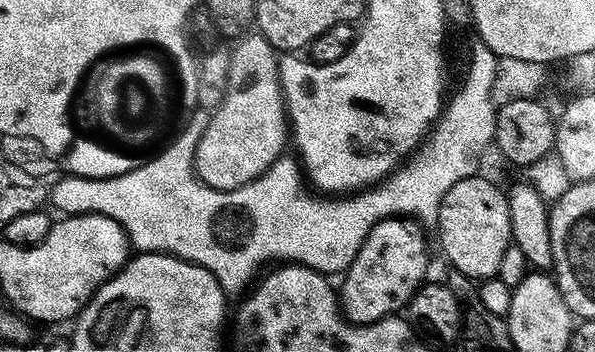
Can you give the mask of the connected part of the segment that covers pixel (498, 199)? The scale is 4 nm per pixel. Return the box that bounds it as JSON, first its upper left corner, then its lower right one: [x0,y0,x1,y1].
[438,173,512,281]

